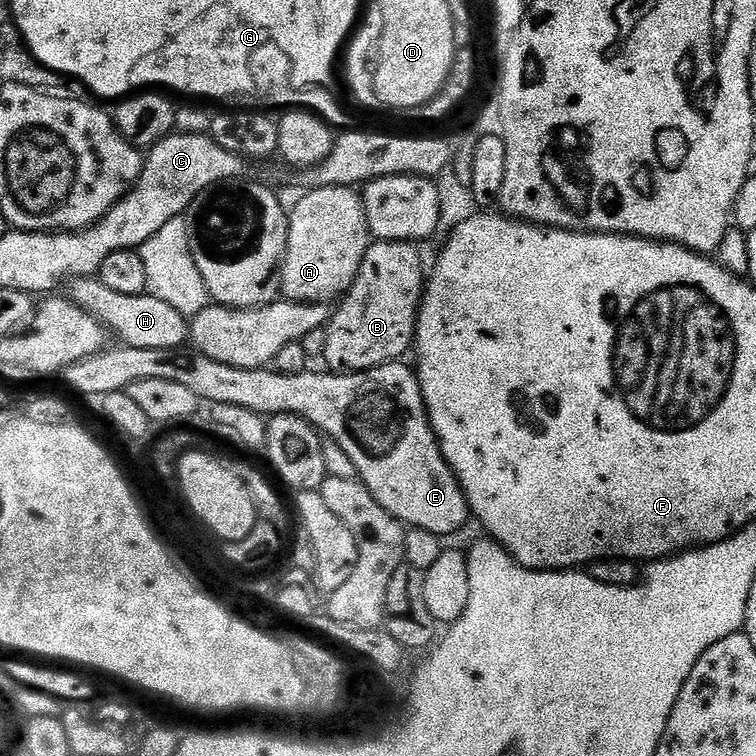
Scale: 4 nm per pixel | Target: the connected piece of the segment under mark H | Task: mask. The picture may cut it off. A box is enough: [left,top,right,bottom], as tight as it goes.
[70,278,190,350]

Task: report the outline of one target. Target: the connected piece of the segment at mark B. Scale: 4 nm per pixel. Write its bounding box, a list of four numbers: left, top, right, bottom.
[322,240,426,372]

